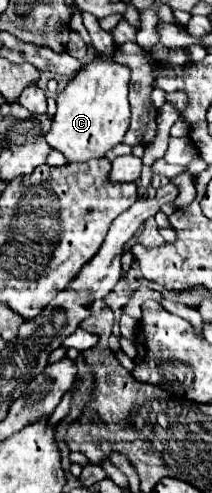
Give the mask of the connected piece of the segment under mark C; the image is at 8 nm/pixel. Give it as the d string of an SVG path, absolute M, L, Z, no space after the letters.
M93 58L57 96L57 114L53 116L51 130L45 134L47 144L53 150L59 150L67 162L87 162L91 158L103 158L113 146L123 142L123 136L129 128L129 68L117 62L105 62L101 58Z

